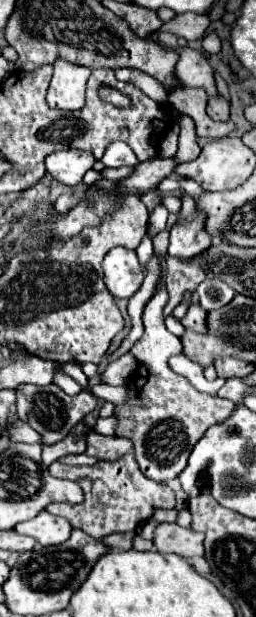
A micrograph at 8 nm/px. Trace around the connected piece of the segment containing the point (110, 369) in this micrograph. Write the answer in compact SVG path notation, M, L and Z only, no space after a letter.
M129 352L107 366L107 370L101 374L101 382L111 384L111 386L123 386L129 382L129 376L135 370L135 366L137 366L137 362L135 362L133 354Z

